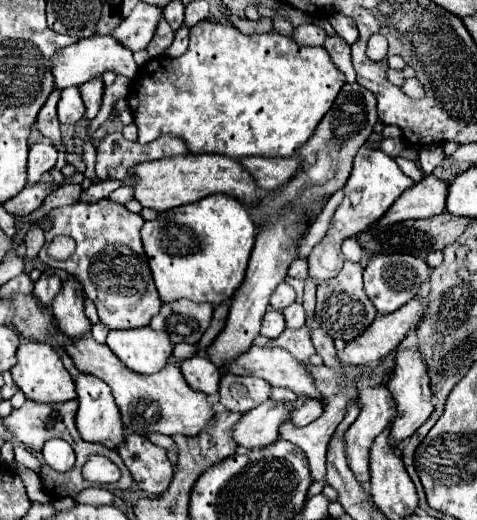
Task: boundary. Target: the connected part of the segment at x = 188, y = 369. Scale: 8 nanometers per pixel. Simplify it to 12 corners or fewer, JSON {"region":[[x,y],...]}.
{"region":[[206,356],[180,364],[192,390],[214,396],[220,370]]}

